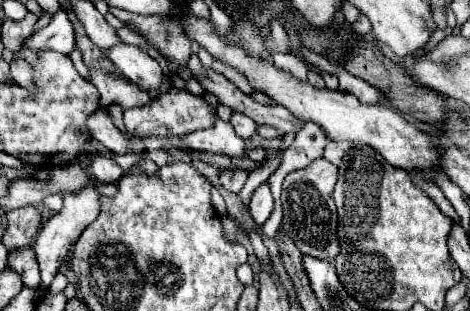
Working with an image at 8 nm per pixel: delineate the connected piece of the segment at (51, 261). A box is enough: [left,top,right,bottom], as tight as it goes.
[35,179,101,289]

